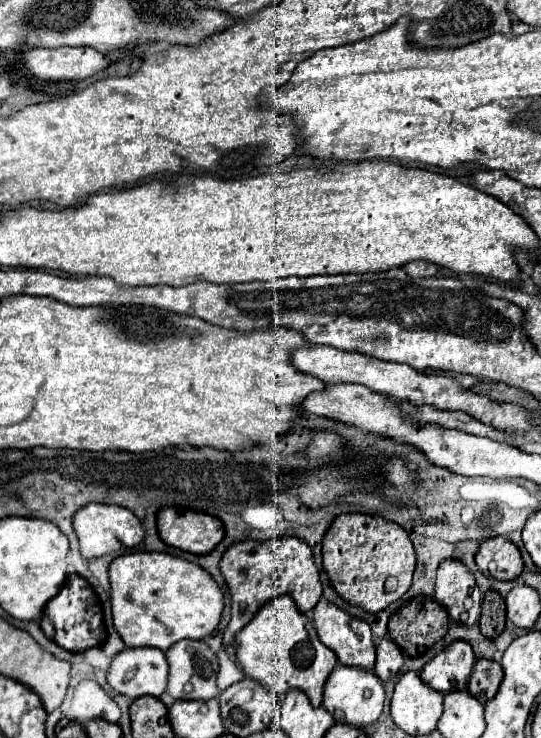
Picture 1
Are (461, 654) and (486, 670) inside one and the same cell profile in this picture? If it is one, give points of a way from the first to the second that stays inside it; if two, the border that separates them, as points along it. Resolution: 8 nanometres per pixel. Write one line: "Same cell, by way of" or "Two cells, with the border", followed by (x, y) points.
Two cells, with the border (467, 688), (468, 681), (470, 680), (470, 675), (472, 674), (477, 659)

